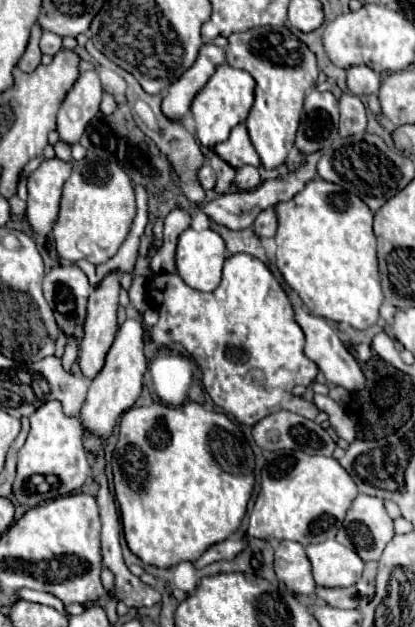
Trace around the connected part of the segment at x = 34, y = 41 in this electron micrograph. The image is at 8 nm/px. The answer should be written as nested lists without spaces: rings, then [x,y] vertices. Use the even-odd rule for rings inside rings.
[[[39,23],[33,25],[31,29],[31,39],[29,39],[29,45],[25,49],[25,53],[21,55],[19,59],[19,69],[25,71],[25,73],[31,73],[37,69],[37,65],[41,63],[41,51],[39,51],[39,39],[41,39],[41,27]]]

